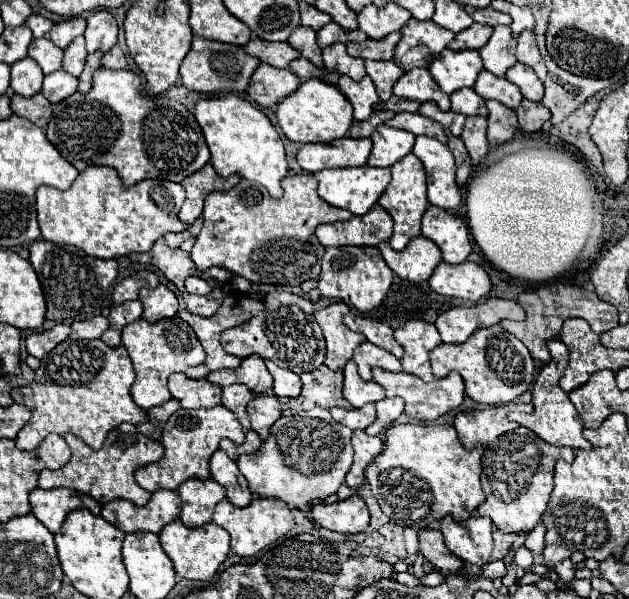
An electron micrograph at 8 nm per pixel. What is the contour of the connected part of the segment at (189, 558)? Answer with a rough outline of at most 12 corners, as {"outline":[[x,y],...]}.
{"outline":[[179,519],[159,535],[175,571],[209,583],[229,557],[229,533]]}

